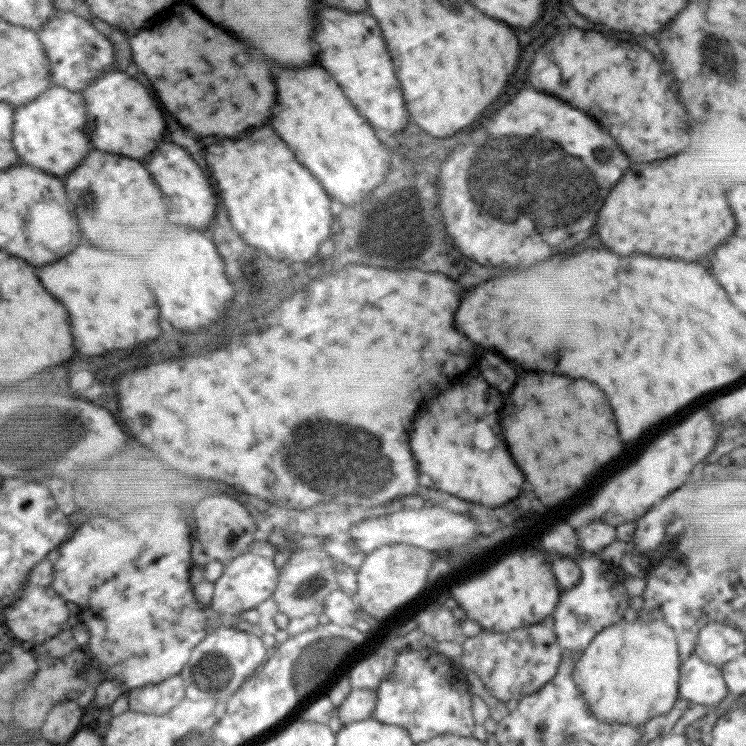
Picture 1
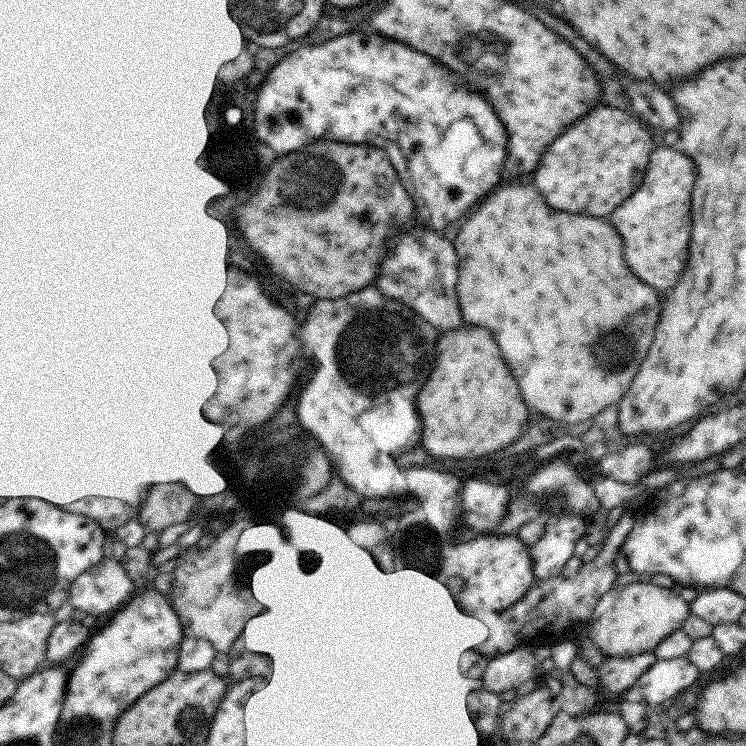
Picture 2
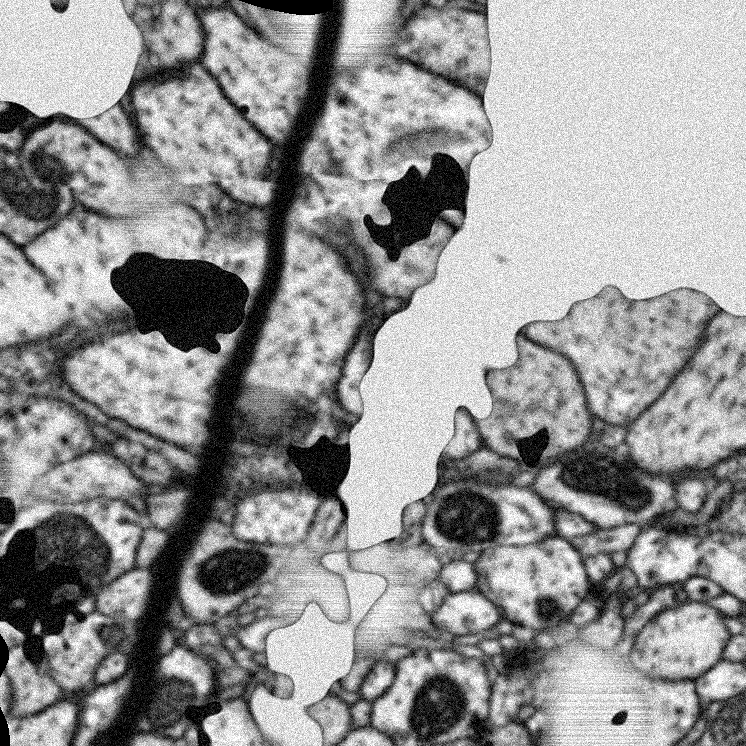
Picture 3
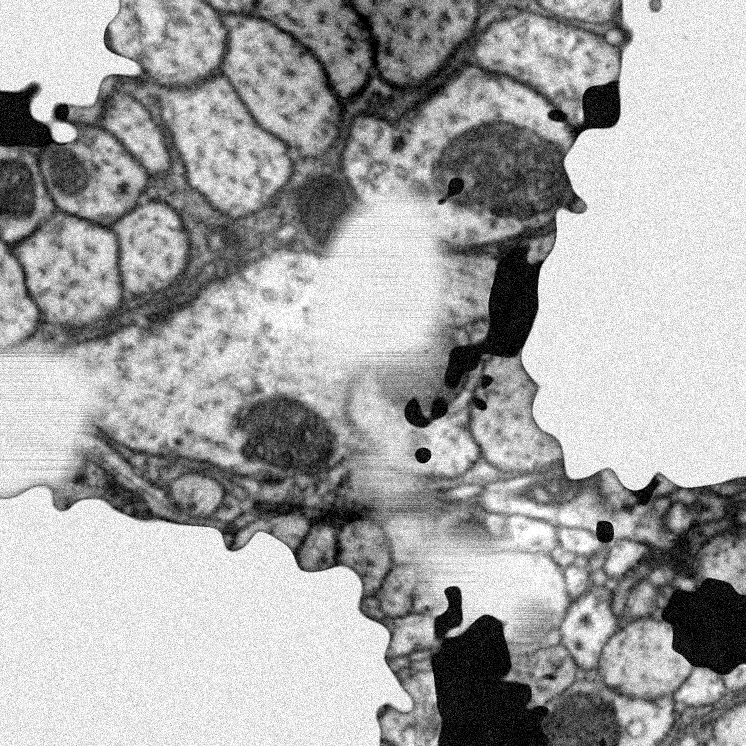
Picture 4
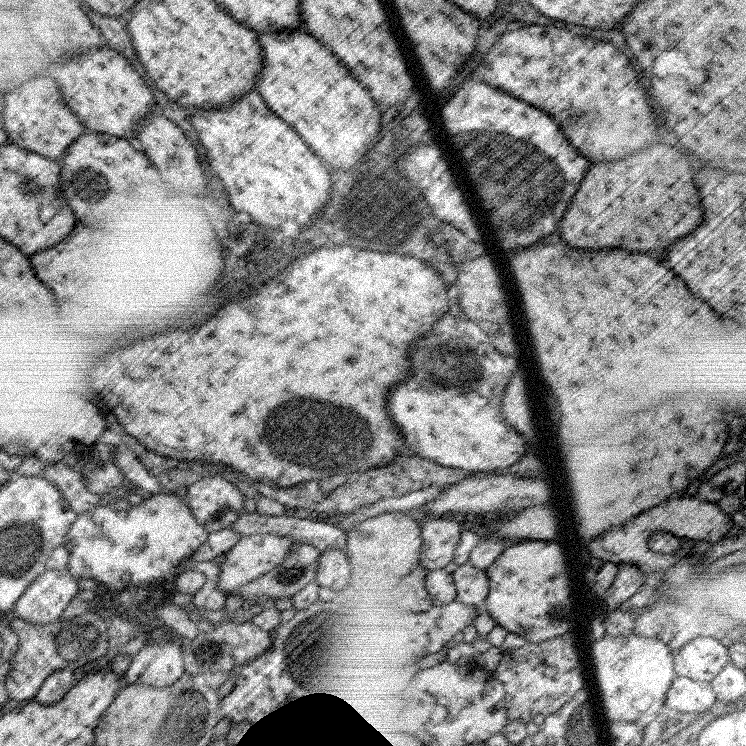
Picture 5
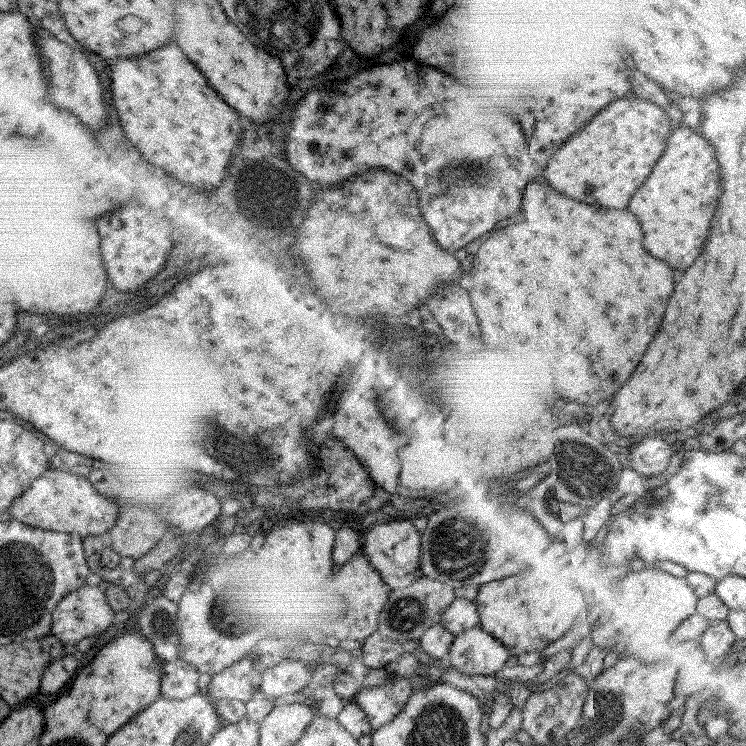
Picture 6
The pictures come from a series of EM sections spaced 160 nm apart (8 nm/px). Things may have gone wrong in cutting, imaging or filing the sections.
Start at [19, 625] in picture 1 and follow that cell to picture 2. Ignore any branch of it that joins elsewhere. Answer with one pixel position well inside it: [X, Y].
[100, 589]

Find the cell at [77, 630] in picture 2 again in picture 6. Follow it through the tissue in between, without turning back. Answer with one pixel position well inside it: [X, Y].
[62, 672]

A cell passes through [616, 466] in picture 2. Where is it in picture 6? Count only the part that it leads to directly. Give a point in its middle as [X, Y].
[650, 458]

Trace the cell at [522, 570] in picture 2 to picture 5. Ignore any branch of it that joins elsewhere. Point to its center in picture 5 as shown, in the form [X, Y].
[537, 590]

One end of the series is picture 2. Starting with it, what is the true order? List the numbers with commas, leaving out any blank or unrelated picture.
2, 6, 3, 4, 5, 1

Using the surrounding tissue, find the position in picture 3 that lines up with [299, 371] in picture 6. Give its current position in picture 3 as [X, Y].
[290, 330]

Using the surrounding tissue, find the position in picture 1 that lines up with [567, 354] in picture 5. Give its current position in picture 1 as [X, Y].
[604, 357]

